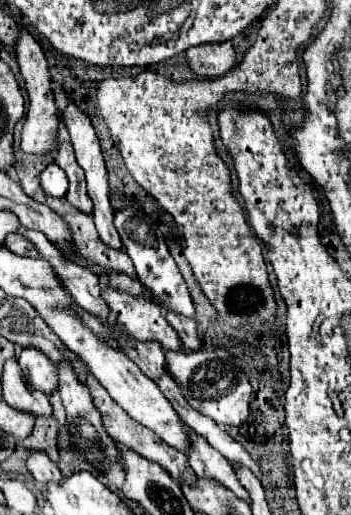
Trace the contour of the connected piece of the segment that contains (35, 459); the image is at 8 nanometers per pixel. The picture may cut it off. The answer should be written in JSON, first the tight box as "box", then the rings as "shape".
{"box":[26,451,62,483],"shape":[[[30,451],[28,455],[28,461],[26,461],[32,477],[40,483],[48,483],[48,481],[62,481],[62,473],[60,469],[56,467],[56,463],[52,463],[46,453],[34,453]]]}

